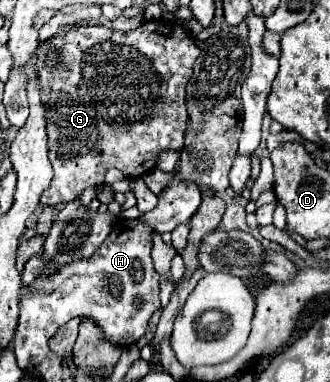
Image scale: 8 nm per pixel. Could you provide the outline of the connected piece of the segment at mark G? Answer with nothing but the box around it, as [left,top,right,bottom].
[37,20,199,206]

